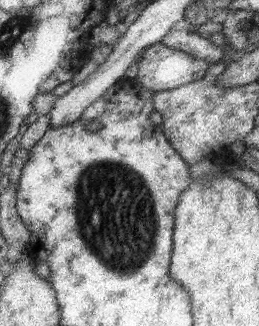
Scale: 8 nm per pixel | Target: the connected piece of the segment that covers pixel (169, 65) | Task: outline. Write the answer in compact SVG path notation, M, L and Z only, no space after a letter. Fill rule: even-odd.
M156 43L142 52L136 81L144 88L160 92L205 79L210 63Z

